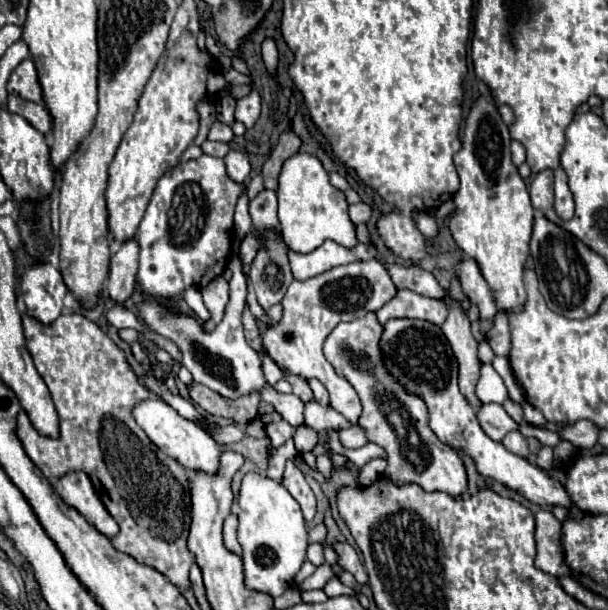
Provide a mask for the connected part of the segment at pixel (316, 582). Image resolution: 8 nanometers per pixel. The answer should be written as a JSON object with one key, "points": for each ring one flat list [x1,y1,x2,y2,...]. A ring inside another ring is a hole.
{"points":[[322,564,322,566,318,566,318,568,316,568,316,572,314,572,312,576,308,576,308,578,298,586,298,590,300,590,300,592,304,592,304,590,324,588,324,586,326,586,326,582,328,582,332,576,334,576,332,566,330,566,330,564]]}

